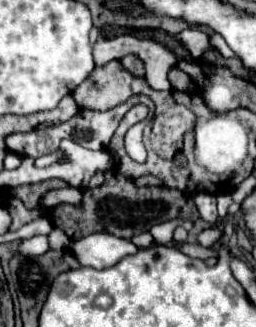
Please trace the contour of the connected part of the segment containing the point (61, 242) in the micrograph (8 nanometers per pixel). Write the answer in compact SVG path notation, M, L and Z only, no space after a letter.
M59 228L51 230L51 234L49 234L49 248L51 250L65 250L69 246L69 242L71 240L65 236L63 230L59 230Z

